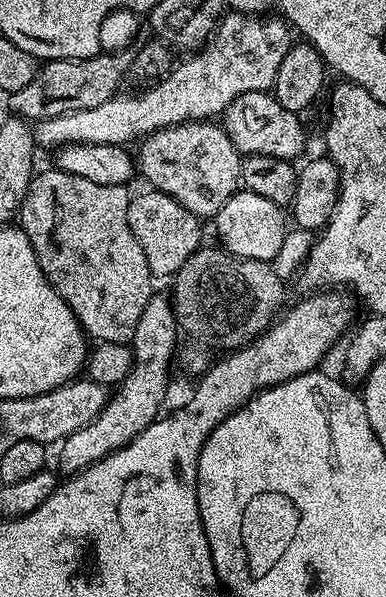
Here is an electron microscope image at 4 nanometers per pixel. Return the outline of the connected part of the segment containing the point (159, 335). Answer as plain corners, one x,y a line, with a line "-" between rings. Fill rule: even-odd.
152,294
149,305
131,342
131,368
123,382
114,388
106,405
81,429
77,429
68,439
62,440
59,451
58,470
63,473
78,473
93,465
98,459
105,458
109,452
121,449
133,441
133,437
160,418
159,406
167,399
167,386
171,383
171,358
175,355
175,342
181,339
179,323
175,319
175,304
166,294

